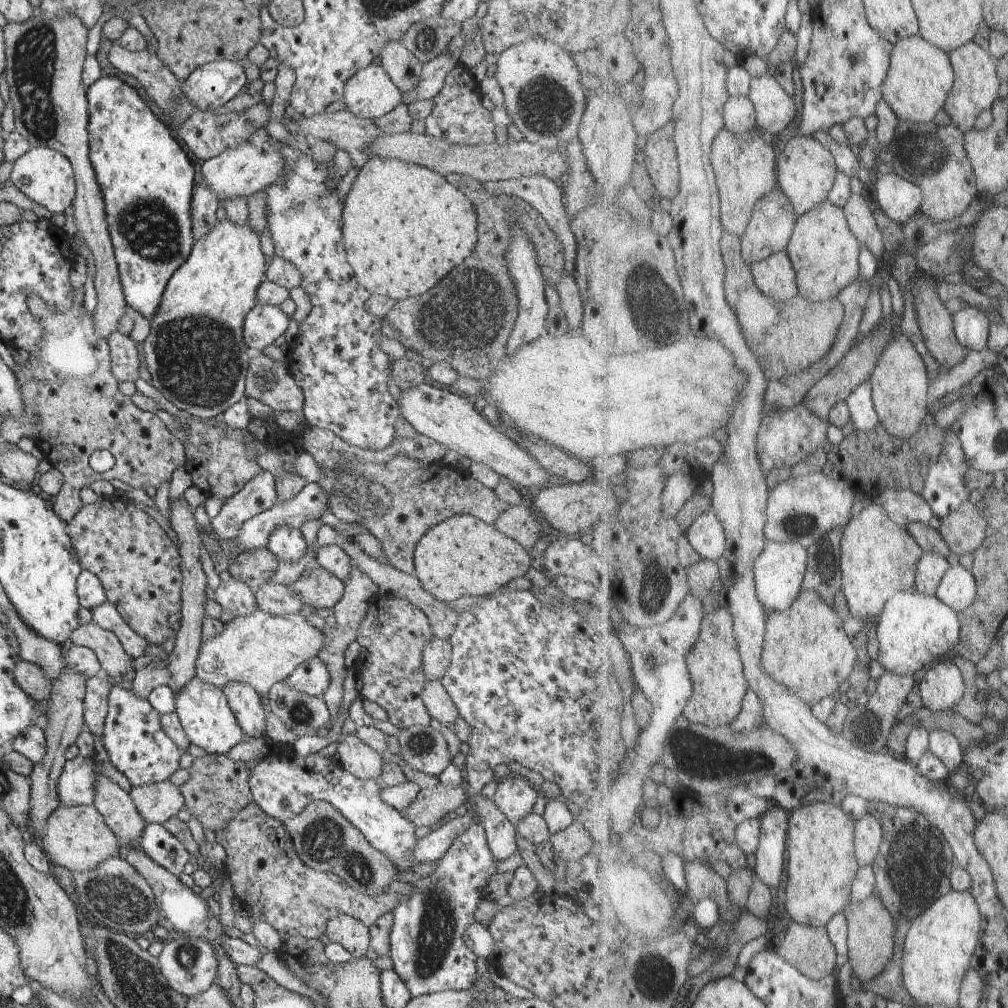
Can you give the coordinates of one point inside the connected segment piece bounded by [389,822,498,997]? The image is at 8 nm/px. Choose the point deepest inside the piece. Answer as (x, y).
(428, 951)

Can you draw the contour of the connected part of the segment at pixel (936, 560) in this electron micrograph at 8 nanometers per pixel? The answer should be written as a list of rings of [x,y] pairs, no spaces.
[[[926,553],[919,564],[917,590],[927,595],[937,595],[944,577],[953,566],[948,557]]]

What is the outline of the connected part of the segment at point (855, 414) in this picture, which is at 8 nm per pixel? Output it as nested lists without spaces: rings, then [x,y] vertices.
[[[872,380],[866,381],[846,401],[857,430],[873,431],[882,424],[881,414],[875,403],[875,386]]]

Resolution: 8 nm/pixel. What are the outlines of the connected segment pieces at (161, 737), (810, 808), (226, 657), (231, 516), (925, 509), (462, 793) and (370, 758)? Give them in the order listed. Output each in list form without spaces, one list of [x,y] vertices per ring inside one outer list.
[[[119,685],[111,688],[108,704],[101,739],[110,764],[128,778],[132,787],[168,781],[179,769],[182,750],[166,734],[161,724],[161,714],[147,698],[135,695],[130,689]]]
[[[818,800],[816,804],[806,804],[802,810],[796,810],[791,818],[791,835],[789,838],[789,874],[786,907],[794,921],[800,921],[815,927],[827,927],[834,916],[841,914],[853,902],[853,888],[861,861],[856,854],[858,848],[858,821],[841,805],[834,805]]]
[[[257,608],[250,615],[232,619],[224,626],[221,634],[201,643],[195,662],[195,676],[203,683],[216,685],[218,688],[224,688],[233,682],[248,683],[259,695],[269,697],[269,690],[274,684],[279,680],[290,678],[291,672],[298,665],[318,656],[327,641],[325,631],[312,626],[299,612],[291,615],[271,615]]]
[[[262,470],[242,490],[225,500],[219,515],[211,519],[211,526],[213,530],[216,529],[218,539],[236,538],[247,520],[274,506],[278,501],[274,481],[269,471]]]
[[[886,489],[879,498],[889,515],[905,527],[916,521],[928,524],[937,516],[922,494],[912,489]]]
[[[465,784],[445,788],[423,788],[408,808],[399,810],[403,816],[407,816],[417,828],[420,826],[432,826],[446,814],[453,815],[460,805],[468,800]]]
[[[356,733],[345,734],[336,742],[334,758],[343,769],[358,778],[380,780],[381,753],[368,746]]]

